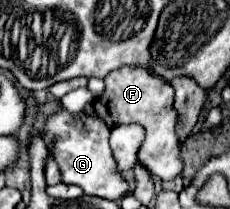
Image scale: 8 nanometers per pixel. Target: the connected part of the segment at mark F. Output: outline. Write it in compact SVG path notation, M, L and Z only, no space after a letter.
M122 67L106 75L104 79L106 91L102 97L94 99L94 109L108 127L116 127L122 123L140 123L146 127L144 145L138 151L138 159L152 171L153 178L162 181L174 181L184 173L182 159L182 143L176 133L176 125L180 123L180 113L172 107L174 89L166 85L164 79L150 75L146 69Z

